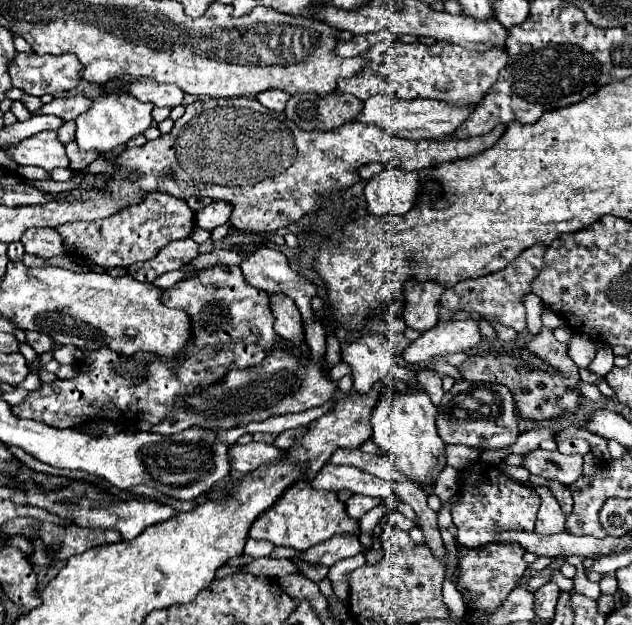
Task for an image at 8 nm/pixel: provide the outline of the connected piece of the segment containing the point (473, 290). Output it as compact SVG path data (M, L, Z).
M532 246L526 252L522 252L512 264L508 264L500 272L492 272L492 274L482 276L478 280L462 280L462 282L454 284L452 288L448 288L442 294L440 304L444 308L448 308L448 310L478 312L478 314L482 314L488 320L494 320L494 322L500 322L504 326L514 328L516 332L526 330L522 298L530 292L530 284L532 284L532 280L538 276L538 272L542 268L544 252L546 252L546 246Z

